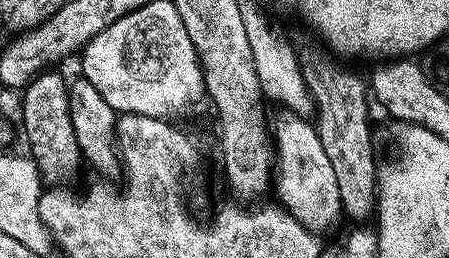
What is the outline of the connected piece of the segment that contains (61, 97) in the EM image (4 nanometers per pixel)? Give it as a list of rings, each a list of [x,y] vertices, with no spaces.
[[[43,70],[21,89],[22,96],[22,128],[26,131],[26,144],[28,155],[38,167],[38,174],[43,181],[50,186],[62,186],[78,172],[78,167],[83,167],[84,157],[80,146],[76,142],[76,130],[72,130],[72,118],[70,117],[70,91],[67,77],[62,77],[58,70]]]

